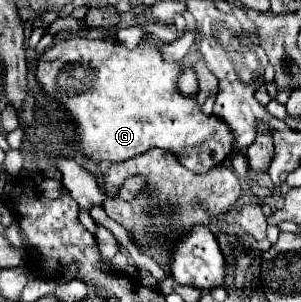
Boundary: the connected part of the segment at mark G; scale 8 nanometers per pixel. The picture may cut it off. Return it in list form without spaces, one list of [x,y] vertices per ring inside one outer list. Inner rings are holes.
[[[59,35],[53,47],[43,53],[37,65],[37,81],[41,83],[45,95],[55,97],[67,107],[71,121],[77,125],[77,141],[73,145],[75,151],[91,161],[118,163],[133,159],[153,147],[163,147],[175,153],[181,165],[193,173],[207,173],[213,165],[223,163],[233,155],[235,147],[231,129],[223,119],[205,115],[195,97],[183,97],[183,93],[179,93],[175,79],[183,73],[183,65],[165,61],[161,53],[163,45],[165,43],[161,39],[147,37],[131,51],[117,39],[87,41],[81,37]]]

